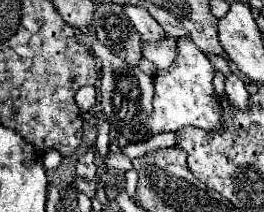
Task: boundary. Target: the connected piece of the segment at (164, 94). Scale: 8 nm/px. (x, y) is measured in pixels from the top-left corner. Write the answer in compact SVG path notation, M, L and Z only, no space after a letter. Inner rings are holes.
M182 37L178 43L176 61L166 71L158 71L154 77L154 101L152 101L154 111L150 121L146 121L148 137L164 131L176 131L178 127L186 127L186 125L200 127L206 131L220 127L222 111L220 111L220 103L216 103L214 97L212 79L214 79L214 65L198 47L194 47L190 39Z

